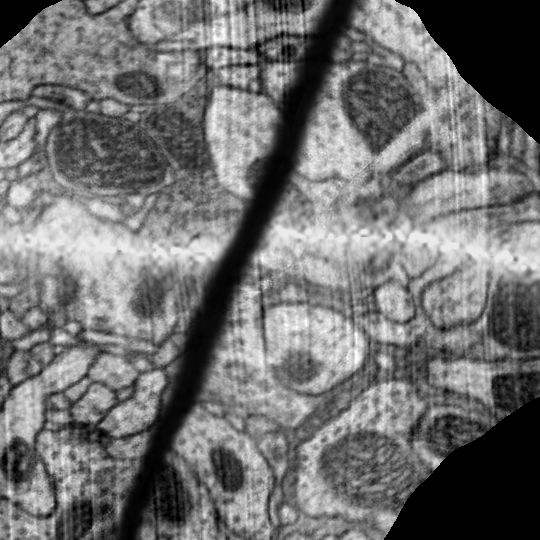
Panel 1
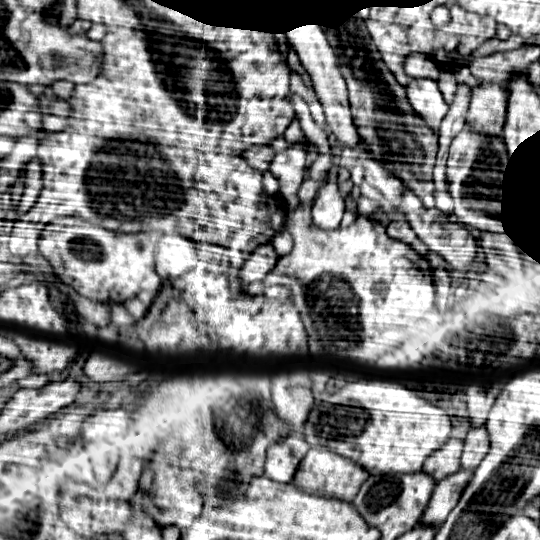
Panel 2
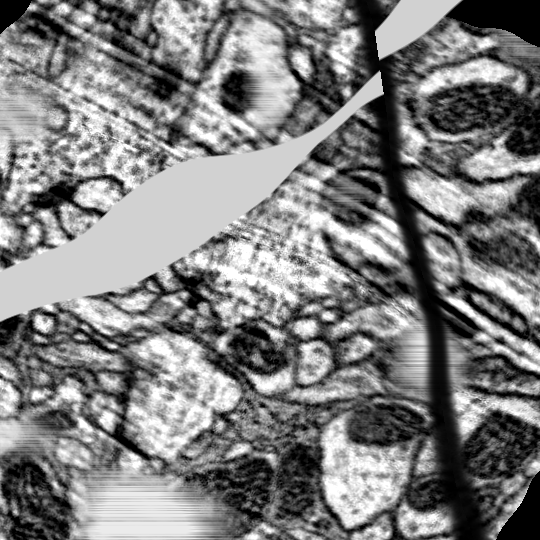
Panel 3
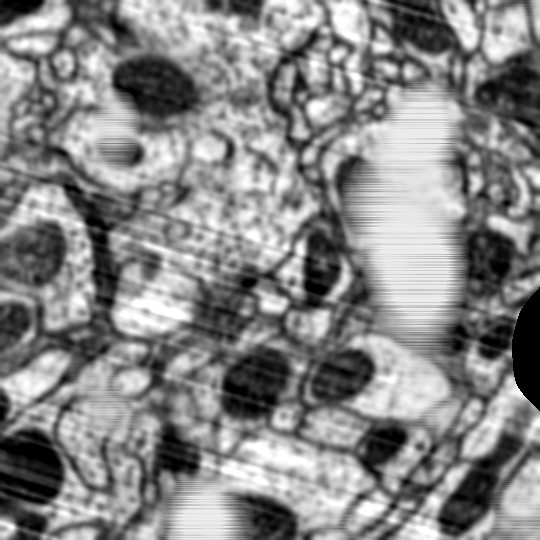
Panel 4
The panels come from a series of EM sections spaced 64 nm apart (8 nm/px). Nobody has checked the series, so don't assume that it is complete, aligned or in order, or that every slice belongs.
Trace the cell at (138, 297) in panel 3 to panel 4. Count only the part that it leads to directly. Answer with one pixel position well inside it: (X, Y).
(322, 112)

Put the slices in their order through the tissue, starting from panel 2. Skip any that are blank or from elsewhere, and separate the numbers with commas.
2, 4, 1, 3

